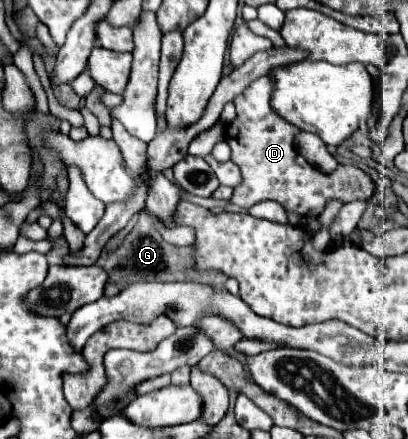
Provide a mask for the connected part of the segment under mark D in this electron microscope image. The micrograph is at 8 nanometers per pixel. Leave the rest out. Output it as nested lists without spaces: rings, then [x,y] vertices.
[[[271,75],[253,81],[239,97],[235,97],[237,117],[225,127],[225,141],[231,147],[231,161],[241,167],[243,183],[235,187],[231,201],[249,209],[261,199],[279,201],[285,209],[305,217],[307,213],[319,215],[325,203],[335,197],[343,203],[355,199],[371,199],[373,181],[353,165],[339,165],[339,173],[321,173],[311,167],[295,149],[295,137],[301,133],[289,121],[283,121],[271,109]]]

